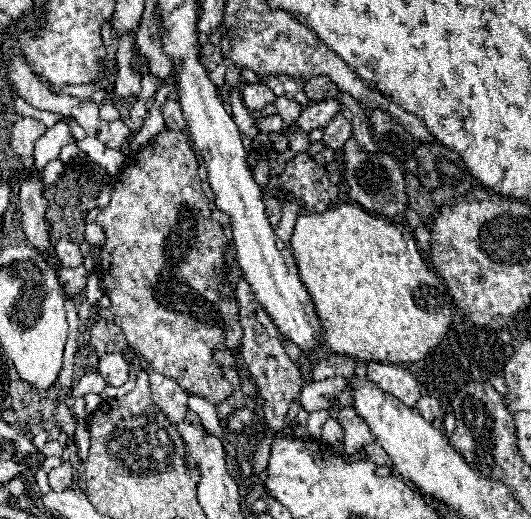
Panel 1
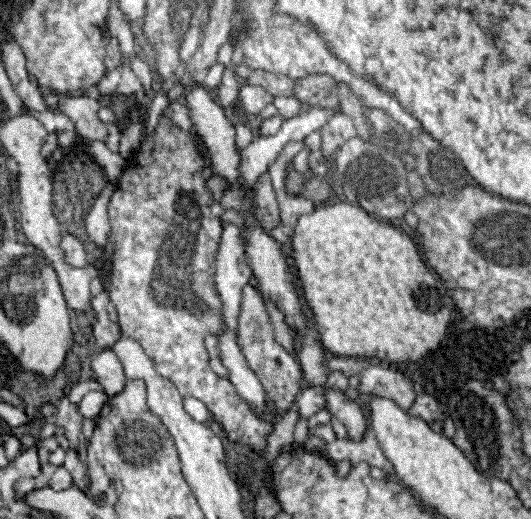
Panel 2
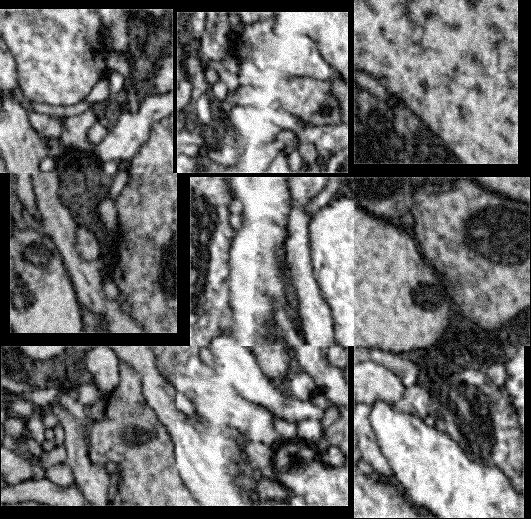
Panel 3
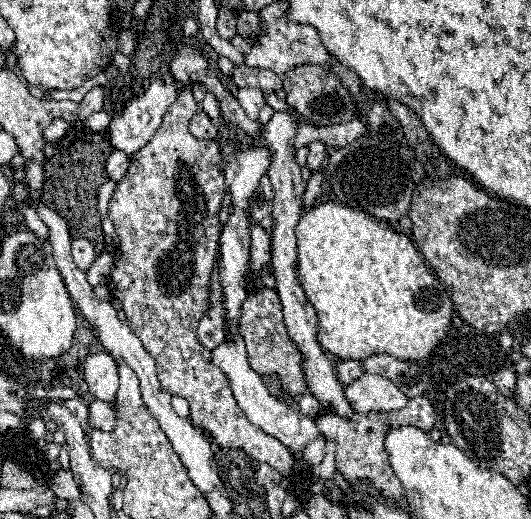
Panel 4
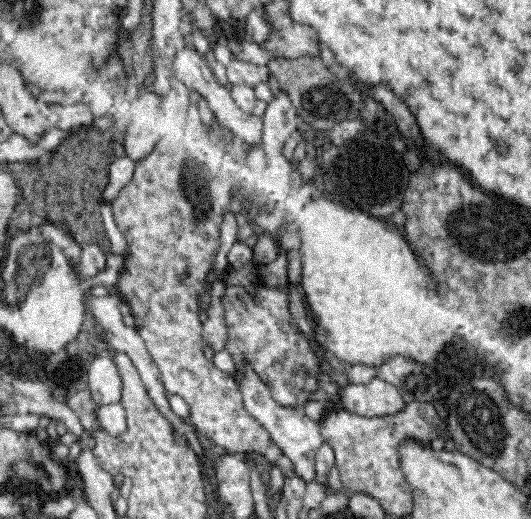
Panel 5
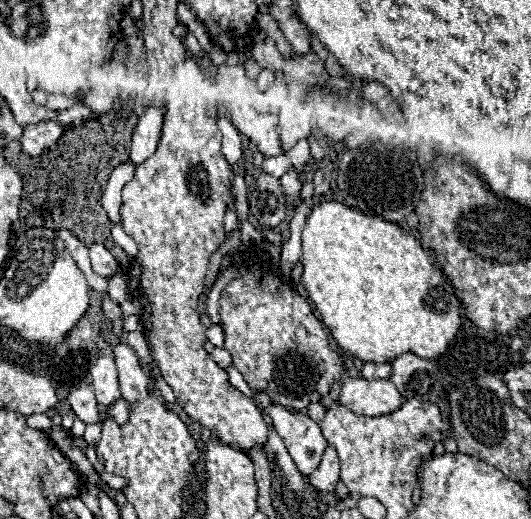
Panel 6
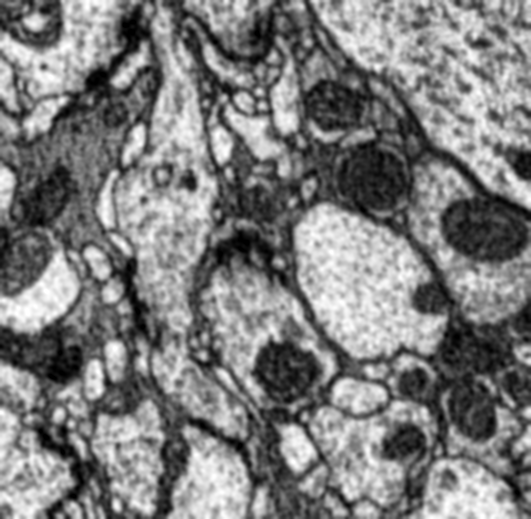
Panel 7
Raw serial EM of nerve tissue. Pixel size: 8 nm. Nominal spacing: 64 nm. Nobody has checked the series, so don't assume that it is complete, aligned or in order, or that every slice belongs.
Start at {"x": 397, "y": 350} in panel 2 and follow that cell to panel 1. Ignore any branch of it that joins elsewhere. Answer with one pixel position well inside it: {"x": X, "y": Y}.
{"x": 379, "y": 303}

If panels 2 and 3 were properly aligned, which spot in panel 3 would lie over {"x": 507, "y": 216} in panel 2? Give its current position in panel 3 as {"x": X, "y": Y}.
{"x": 507, "y": 213}

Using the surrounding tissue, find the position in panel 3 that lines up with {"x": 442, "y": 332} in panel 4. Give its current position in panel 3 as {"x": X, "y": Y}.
{"x": 442, "y": 329}

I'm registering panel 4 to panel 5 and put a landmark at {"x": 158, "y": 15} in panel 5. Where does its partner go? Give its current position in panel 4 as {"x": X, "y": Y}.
{"x": 163, "y": 18}

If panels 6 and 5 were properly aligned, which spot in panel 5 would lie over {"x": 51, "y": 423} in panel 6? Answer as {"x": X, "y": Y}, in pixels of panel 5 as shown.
{"x": 47, "y": 425}

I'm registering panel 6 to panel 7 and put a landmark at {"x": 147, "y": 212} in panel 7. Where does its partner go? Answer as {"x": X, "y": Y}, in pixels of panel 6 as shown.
{"x": 156, "y": 213}

